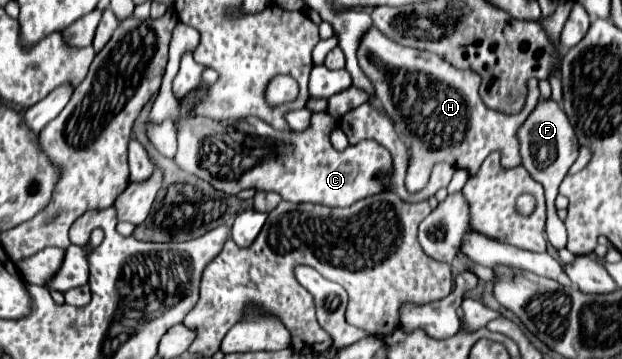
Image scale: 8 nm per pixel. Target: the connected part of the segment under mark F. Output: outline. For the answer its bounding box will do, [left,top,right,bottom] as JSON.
[518,99,578,249]

